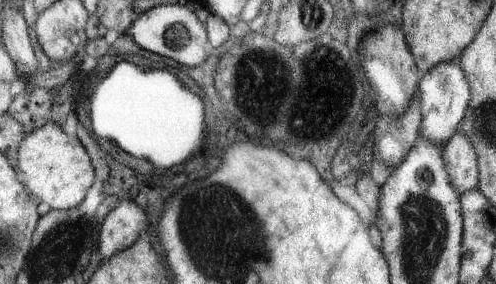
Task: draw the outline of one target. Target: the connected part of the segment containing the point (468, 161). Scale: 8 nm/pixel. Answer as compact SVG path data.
M456 129L456 134L442 148L444 162L447 165L448 178L456 194L474 190L478 186L477 154L470 144L468 136Z

